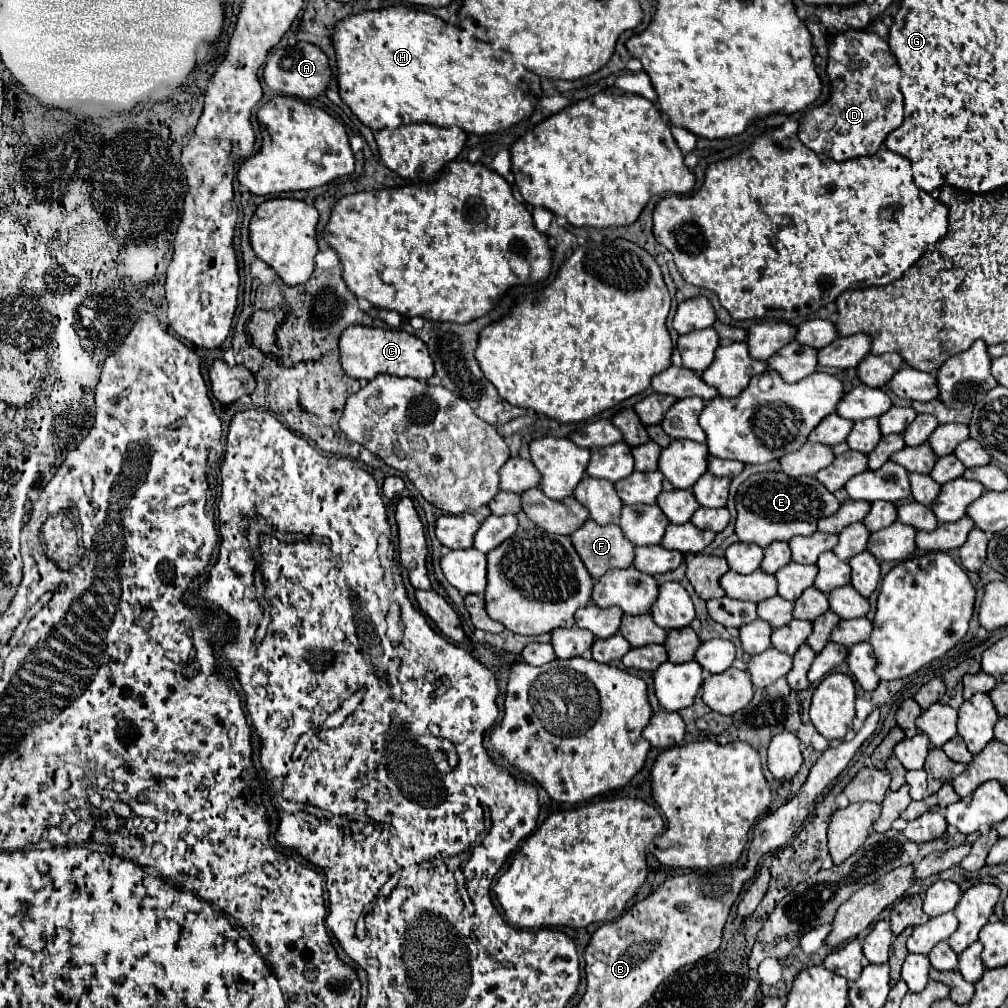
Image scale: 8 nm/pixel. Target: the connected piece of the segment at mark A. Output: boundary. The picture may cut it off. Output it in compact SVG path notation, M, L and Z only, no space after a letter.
M296 42L294 46L284 46L284 48L274 50L274 54L270 54L270 58L264 66L262 76L264 76L264 82L278 94L312 100L326 90L332 70L330 70L328 58L322 54L322 50L318 50L316 46L310 46L308 42Z

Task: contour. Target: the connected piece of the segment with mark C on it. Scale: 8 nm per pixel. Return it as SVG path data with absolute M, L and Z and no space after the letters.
M354 324L340 334L338 350L340 350L342 370L356 380L372 380L380 372L392 376L410 376L416 380L428 380L430 374L434 372L434 364L426 350L426 344L404 330L382 330L382 328Z

